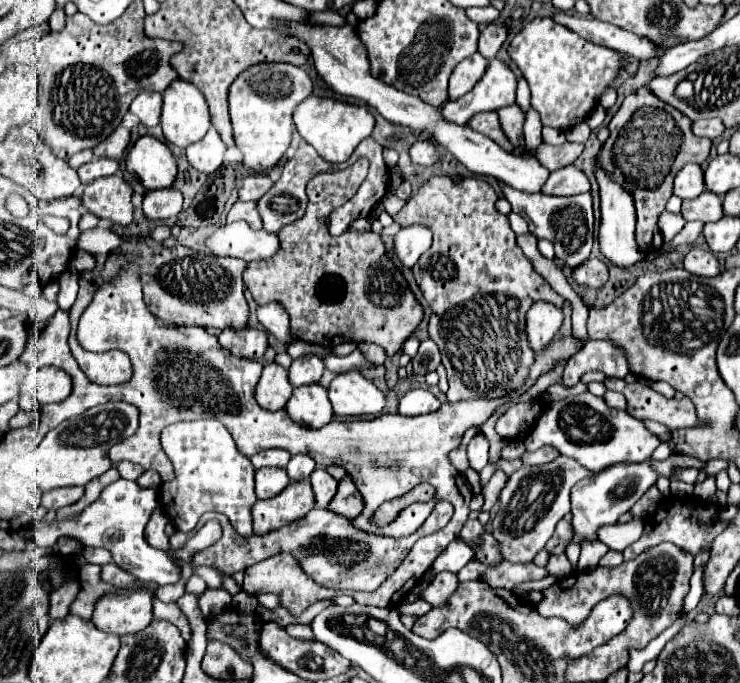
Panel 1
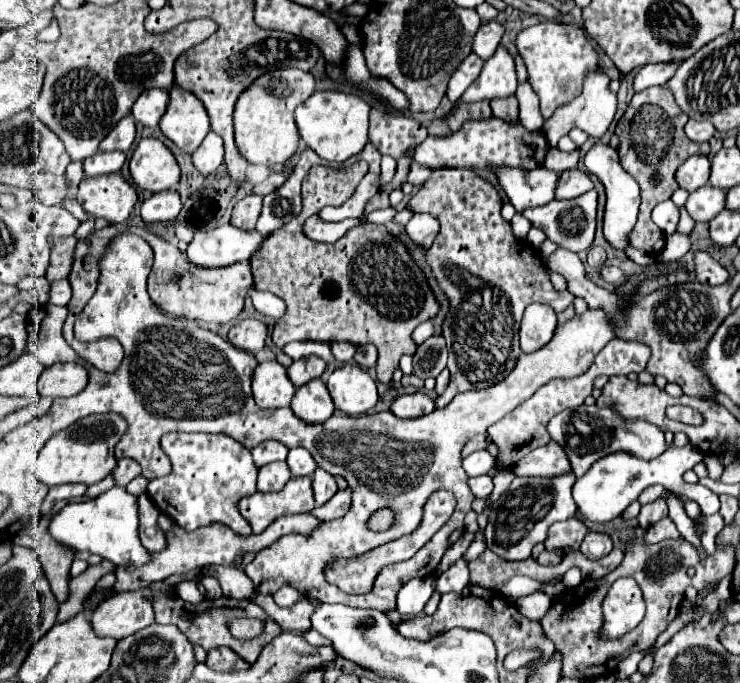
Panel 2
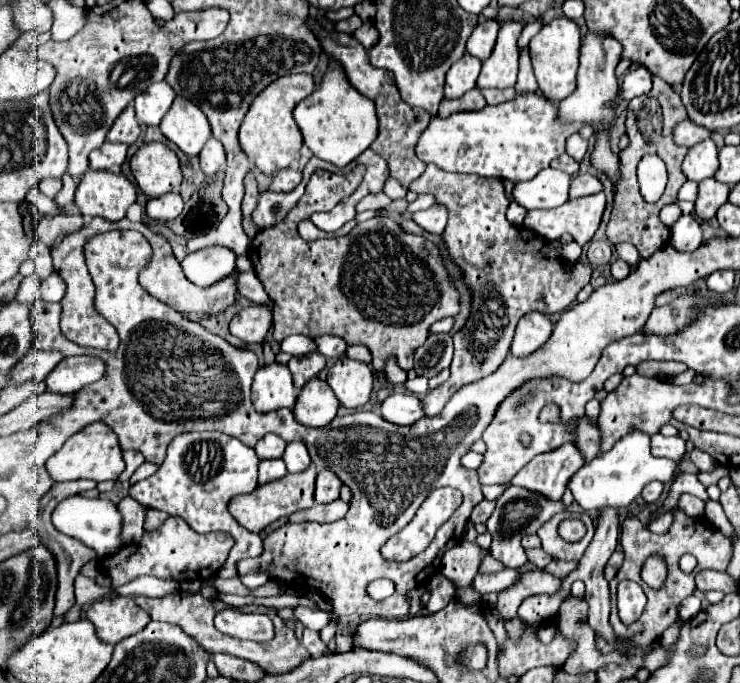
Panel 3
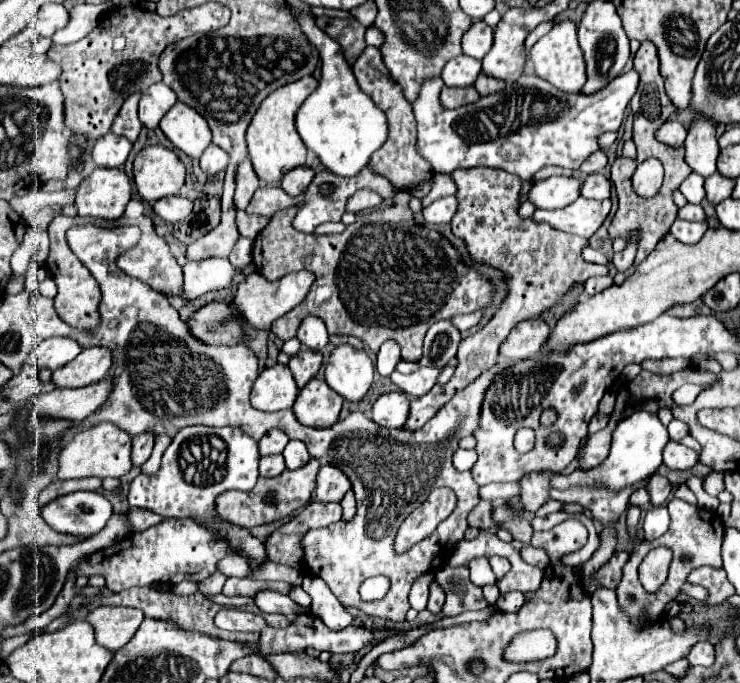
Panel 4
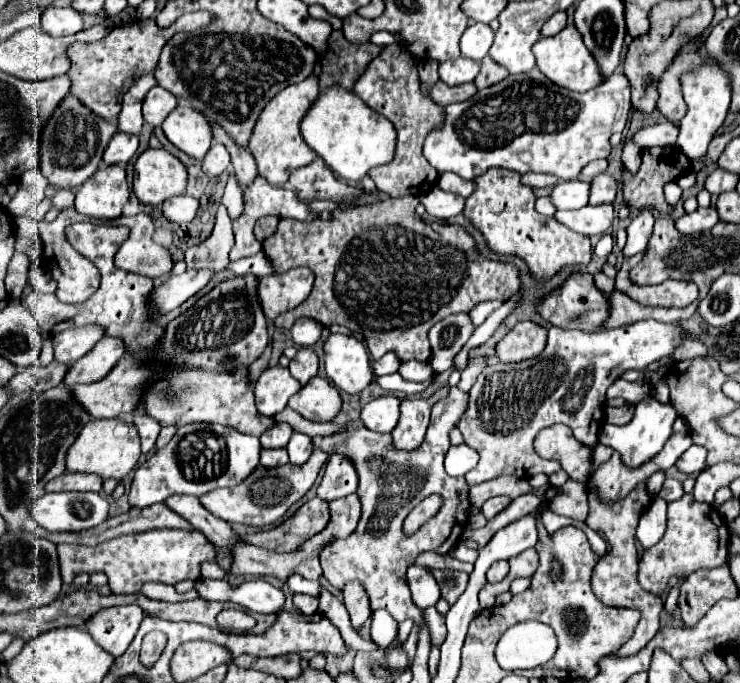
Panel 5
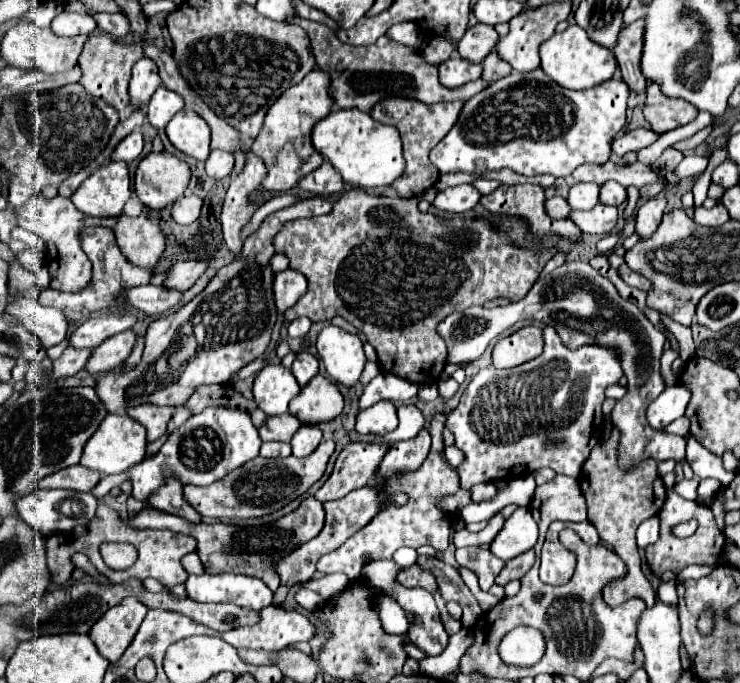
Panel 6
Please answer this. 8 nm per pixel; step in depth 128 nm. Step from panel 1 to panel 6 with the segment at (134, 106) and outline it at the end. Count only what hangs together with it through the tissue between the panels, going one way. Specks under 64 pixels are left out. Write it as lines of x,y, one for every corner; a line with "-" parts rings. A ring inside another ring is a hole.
160,86
150,102
148,102
148,120
154,128
166,128
166,124
172,120
176,112
184,108
184,98
164,86

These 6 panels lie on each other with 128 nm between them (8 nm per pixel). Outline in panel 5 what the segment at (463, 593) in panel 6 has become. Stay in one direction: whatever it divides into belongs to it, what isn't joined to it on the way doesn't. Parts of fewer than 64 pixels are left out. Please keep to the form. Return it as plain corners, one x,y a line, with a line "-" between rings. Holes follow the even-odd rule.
428,568
428,570
434,576
434,580
438,582
442,598
448,604
454,604
468,584
468,574
458,572
458,570
434,570
434,568

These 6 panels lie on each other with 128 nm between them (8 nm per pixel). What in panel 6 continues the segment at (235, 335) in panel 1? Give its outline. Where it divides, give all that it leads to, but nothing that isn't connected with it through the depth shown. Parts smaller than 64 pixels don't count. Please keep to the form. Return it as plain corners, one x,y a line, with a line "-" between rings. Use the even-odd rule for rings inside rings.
286,268
284,272
278,272
274,278
274,300
280,314
284,314
290,306
294,306
300,296
306,292
306,278
304,274

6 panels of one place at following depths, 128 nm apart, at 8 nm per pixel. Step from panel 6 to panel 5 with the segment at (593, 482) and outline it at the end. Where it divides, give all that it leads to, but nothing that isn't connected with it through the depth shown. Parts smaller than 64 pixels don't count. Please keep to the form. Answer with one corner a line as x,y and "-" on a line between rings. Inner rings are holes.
598,444
598,446
594,448
594,458
592,458
592,472
594,472
594,470
600,466
600,464
604,464
604,460
608,460
610,456
612,456
612,448
-
592,480
586,482
588,486
588,504
590,504
590,514
586,524
596,530
602,532
606,542
610,544
608,554
598,562
598,566
594,568
594,576
592,576
592,590
594,594
608,606
630,606
630,608
638,608
642,612
640,624
634,632
634,636
616,652
616,656
634,656
636,652
640,652
660,630
660,612
662,612
662,600
652,594
646,592
638,580
636,580
636,572
638,572
638,552
636,552
636,526
638,520
642,516
642,512
654,502
654,496
646,490
646,482
640,482
626,498
616,500
616,502
602,502
600,496
596,494
596,488
592,484

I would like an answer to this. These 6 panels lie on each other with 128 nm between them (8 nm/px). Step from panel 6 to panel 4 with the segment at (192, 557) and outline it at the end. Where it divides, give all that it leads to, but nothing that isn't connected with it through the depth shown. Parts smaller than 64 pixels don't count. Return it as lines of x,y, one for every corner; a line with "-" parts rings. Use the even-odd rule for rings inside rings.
226,556
224,560
220,560
218,564
218,572
222,572
224,576
238,576
238,578
244,578
248,574
250,566
248,566
248,560
246,558
240,558
240,556

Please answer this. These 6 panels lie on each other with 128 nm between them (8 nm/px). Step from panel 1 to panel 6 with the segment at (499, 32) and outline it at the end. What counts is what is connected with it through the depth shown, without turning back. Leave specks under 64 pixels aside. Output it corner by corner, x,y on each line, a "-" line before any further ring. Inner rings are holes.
476,24
468,28
466,34
462,36
458,44
458,54
470,62
482,62
492,52
496,42
498,42
498,34
494,26

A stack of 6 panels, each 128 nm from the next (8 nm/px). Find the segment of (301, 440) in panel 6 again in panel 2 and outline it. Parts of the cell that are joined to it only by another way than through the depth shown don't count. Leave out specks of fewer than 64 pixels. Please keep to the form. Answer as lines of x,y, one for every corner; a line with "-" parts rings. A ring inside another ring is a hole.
292,448
288,452
286,464
288,464
292,476
310,476
318,468
314,458
310,456
310,452
306,452
304,448

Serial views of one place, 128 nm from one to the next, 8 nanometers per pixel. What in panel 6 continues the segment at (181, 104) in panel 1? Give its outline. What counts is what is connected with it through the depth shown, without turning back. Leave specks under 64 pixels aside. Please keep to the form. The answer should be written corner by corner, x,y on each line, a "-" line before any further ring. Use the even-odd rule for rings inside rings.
180,110
166,126
170,142
196,160
206,160
210,154
210,128
192,110

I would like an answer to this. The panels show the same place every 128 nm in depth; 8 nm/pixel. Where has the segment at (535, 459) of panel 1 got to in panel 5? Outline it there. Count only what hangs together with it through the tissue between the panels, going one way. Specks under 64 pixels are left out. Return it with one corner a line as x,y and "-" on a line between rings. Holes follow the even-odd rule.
529,493
522,495
516,498
516,500
512,500
512,502
510,502
500,514
496,514
492,520
488,520
488,524
486,524
484,528
480,528
480,530
466,528
466,530
462,532
462,538
464,538
464,540
474,540
474,542
478,542
480,546
486,546
486,542
488,542
500,528
504,528
504,526
516,522
518,518
522,518
522,516
526,516
526,514
531,514
540,504
542,504
542,502
540,502
540,498
535,494

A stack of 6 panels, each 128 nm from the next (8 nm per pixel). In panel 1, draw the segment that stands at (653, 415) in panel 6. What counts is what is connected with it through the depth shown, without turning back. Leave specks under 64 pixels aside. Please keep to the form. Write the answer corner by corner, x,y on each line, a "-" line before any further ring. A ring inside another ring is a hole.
670,454
666,460
646,460
646,462
624,462
624,464
612,464
604,470
600,470
598,474
594,474
594,478
584,478
580,480
574,488
572,488
572,526
574,526
574,540
568,544
566,548
566,556
568,560
576,566
578,564
578,556
580,556
580,542
582,540
596,540
596,530
604,524
614,524
618,520
620,514
628,512
632,508
632,504
636,500
640,500
640,496
658,482
660,476
670,480
670,488
674,492
676,498
686,500
694,496
694,486
686,484
678,478
674,478
676,470
684,470
684,468
692,468
692,466
700,466
700,460
696,456
684,456
684,454

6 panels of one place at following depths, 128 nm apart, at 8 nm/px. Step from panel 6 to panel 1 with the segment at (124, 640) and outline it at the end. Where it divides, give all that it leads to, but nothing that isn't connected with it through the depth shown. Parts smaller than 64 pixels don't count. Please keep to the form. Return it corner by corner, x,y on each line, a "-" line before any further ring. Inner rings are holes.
116,592
102,596
96,604
92,622
108,634
124,636
146,628
152,622
152,592

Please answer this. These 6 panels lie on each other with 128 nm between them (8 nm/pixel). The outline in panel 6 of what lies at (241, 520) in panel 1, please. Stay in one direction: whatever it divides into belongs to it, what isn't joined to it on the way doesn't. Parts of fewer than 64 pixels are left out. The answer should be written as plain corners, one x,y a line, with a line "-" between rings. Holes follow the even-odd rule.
208,406
202,412
188,418
182,426
178,426
154,458
136,464
134,468
130,468
130,472
126,472
134,488
132,496
138,500
146,500
152,492
156,492
162,486
166,476
174,476
182,484
208,486
220,476
226,476
230,470
256,458
260,444
262,440
248,412
230,406

